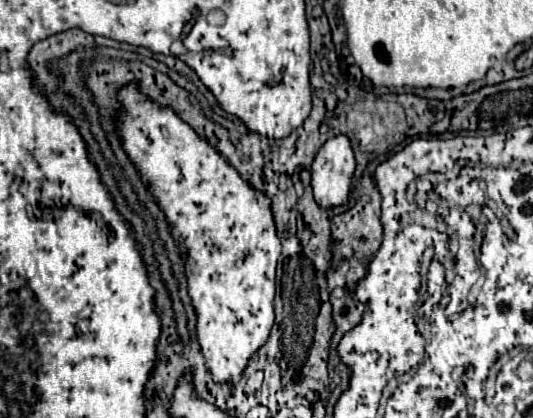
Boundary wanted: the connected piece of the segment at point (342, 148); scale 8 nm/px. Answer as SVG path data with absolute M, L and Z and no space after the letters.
M347 136L327 140L313 162L313 194L319 206L339 206L347 202L355 158Z

